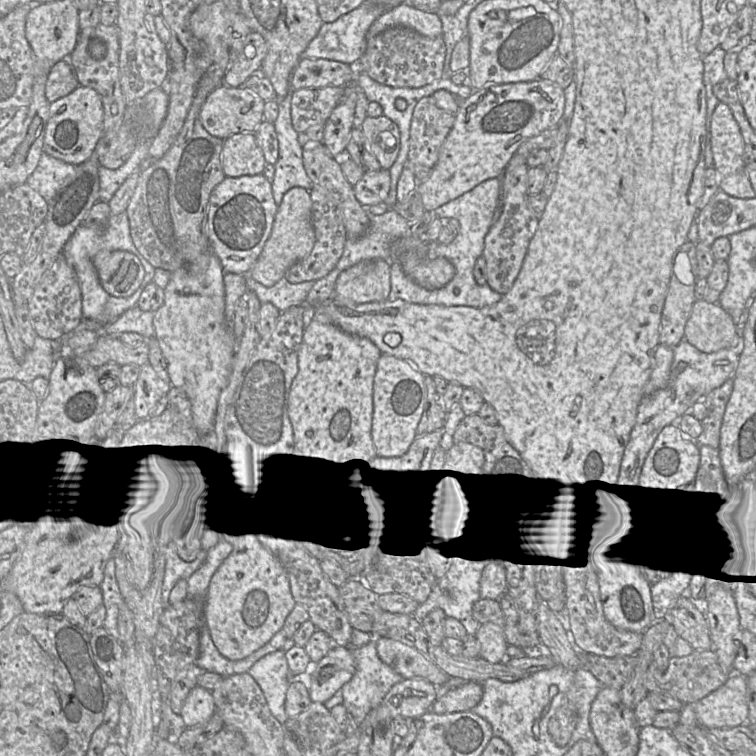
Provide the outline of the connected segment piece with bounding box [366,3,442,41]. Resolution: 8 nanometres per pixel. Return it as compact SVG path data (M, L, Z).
M402 3L387 9L373 22L366 34L367 41L384 30L396 26L413 29L429 38L442 35L442 22L438 14L421 11L408 3Z

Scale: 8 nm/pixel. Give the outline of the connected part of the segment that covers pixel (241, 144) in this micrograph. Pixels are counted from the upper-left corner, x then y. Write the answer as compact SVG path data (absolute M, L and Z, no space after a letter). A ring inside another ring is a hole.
M253 132L237 133L226 138L221 163L226 177L262 174L267 164Z

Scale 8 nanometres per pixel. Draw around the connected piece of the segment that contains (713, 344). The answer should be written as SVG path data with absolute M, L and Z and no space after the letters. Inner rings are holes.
M696 300L684 330L684 340L704 353L731 348L738 353L743 349L742 335L732 317L719 303Z

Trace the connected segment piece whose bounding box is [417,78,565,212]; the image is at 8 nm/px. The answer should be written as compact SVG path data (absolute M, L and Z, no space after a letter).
M540 78L475 90L459 105L435 166L429 176L418 183L417 191L425 211L436 210L485 180L501 178L521 144L558 126L563 119L564 106L564 90Z

